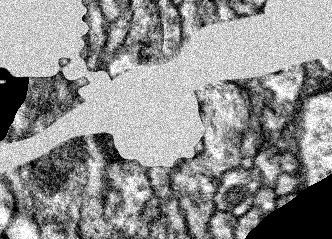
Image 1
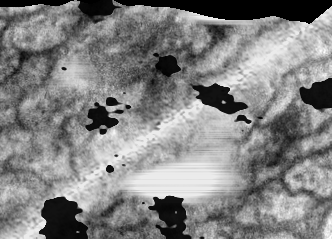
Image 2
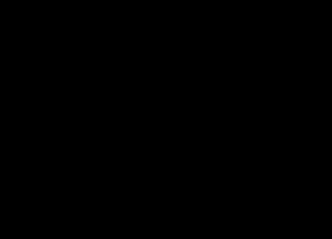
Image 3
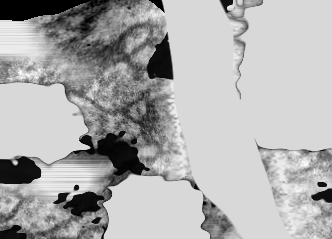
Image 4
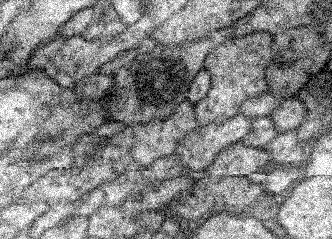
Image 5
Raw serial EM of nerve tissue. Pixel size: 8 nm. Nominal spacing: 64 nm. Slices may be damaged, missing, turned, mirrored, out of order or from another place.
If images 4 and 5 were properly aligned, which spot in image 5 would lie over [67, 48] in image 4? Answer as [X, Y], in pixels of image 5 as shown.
[30, 22]

